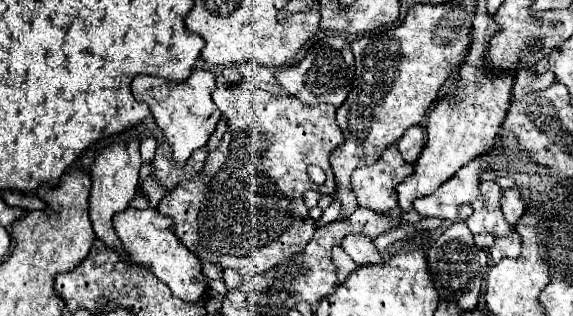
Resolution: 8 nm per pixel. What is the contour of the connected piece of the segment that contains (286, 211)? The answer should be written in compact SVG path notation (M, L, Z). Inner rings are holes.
M246 82L216 88L212 98L222 116L228 118L228 130L222 144L210 152L208 162L198 176L180 182L160 200L158 212L174 220L176 236L200 260L218 264L220 268L234 268L240 274L260 274L290 260L296 252L306 248L308 240L312 240L316 222L308 216L304 194L308 190L322 192L324 188L326 194L334 194L336 180L330 166L330 154L344 142L344 134L336 124L336 106L332 104L306 106L294 96L270 94L256 84ZM308 166L320 166L324 170L326 186L318 186L310 180Z

